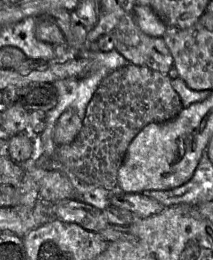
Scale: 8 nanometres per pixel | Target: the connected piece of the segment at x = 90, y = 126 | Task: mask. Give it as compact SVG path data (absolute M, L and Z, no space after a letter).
M131 64L115 69L94 91L75 140L70 144L56 145L54 159L86 184L109 190L118 187L118 171L135 136L146 125L169 121L183 109L171 81L167 74L146 66Z

